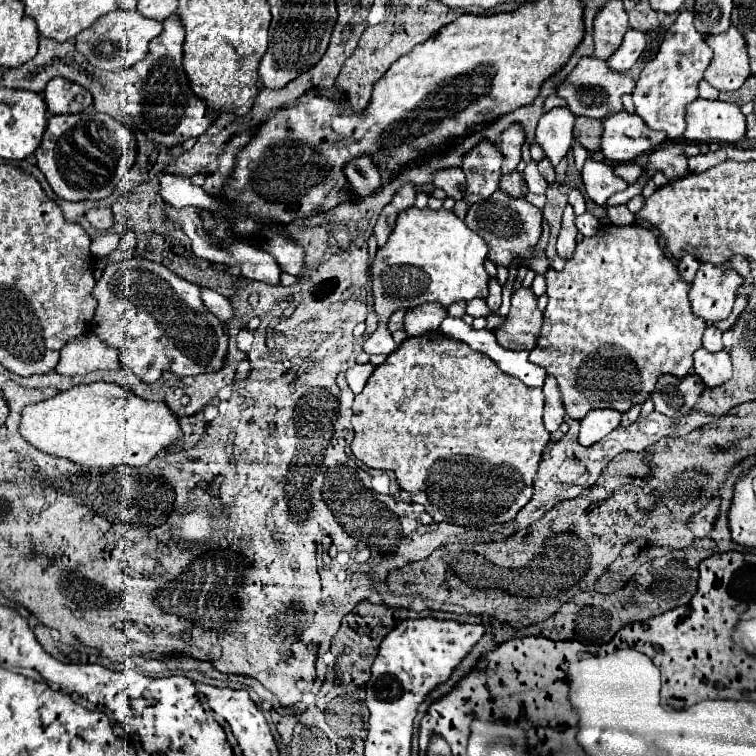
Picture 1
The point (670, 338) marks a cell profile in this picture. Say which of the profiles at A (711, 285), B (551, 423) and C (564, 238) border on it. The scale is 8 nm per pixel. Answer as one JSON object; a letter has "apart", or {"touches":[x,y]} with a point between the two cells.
{"A":{"touches":[692,309]},"B":{"touches":[559,391]},"C":{"touches":[573,253]}}

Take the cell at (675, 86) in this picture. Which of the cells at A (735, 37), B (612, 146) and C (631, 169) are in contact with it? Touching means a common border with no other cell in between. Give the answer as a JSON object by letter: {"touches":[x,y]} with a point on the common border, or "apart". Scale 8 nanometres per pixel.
{"A":{"touches":[711,58]},"B":{"touches":[650,127]},"C":"apart"}

